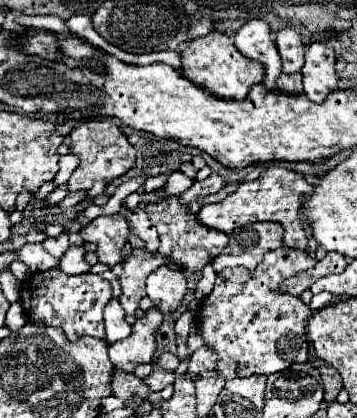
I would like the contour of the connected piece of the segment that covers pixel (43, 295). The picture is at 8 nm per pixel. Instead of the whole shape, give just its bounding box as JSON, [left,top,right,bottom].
[21,270,111,340]

